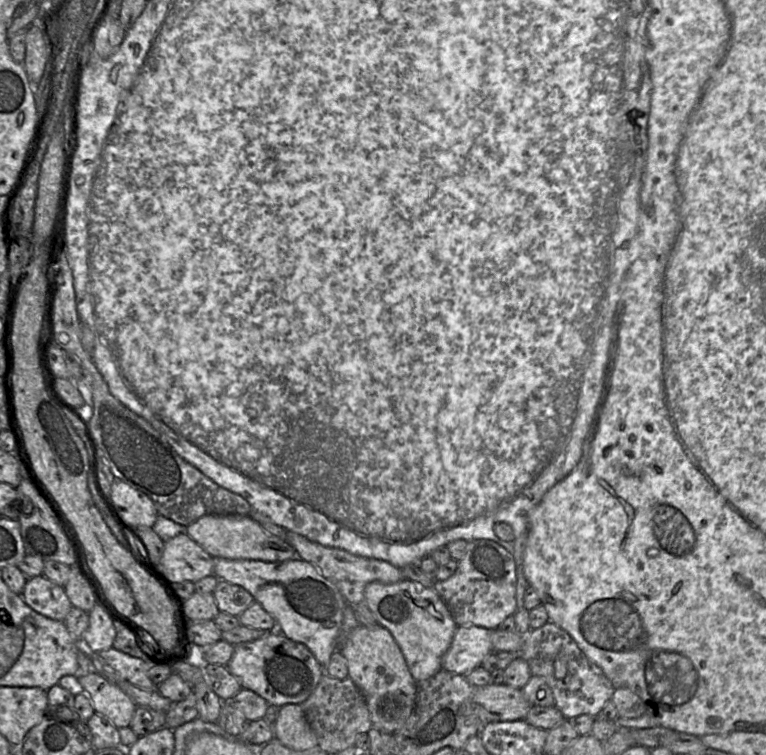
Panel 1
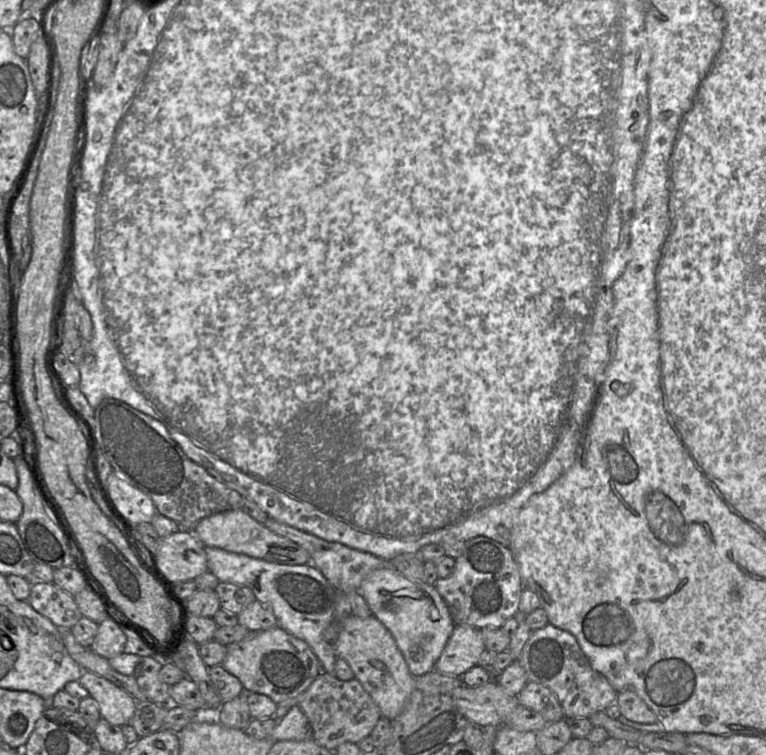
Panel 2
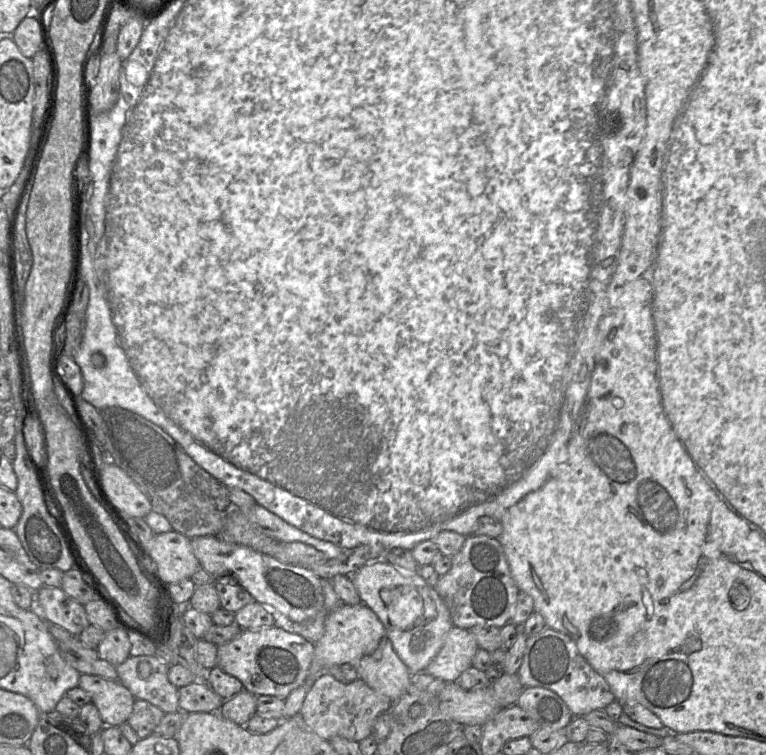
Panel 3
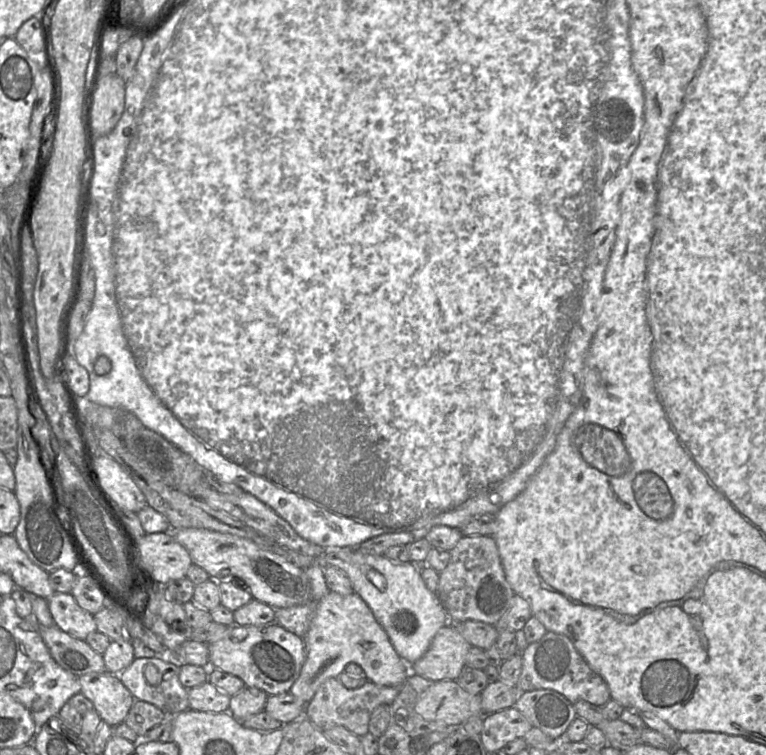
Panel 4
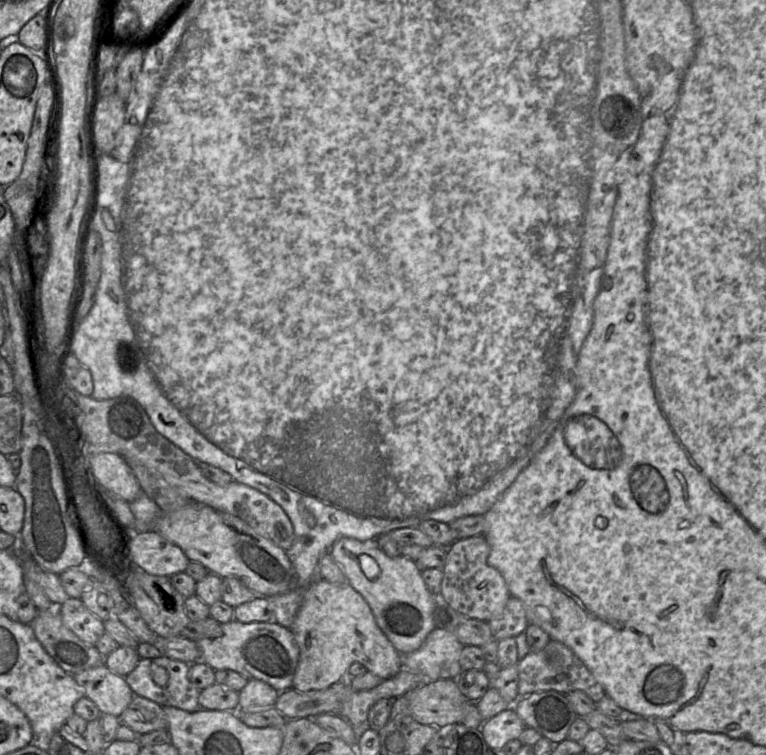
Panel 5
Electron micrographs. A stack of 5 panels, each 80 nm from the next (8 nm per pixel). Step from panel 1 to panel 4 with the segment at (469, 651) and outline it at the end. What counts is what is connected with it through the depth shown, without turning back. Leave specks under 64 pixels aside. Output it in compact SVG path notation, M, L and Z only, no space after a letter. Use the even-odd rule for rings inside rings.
M449 623L439 629L434 636L426 653L410 666L411 673L415 673L432 682L442 680L456 680L465 667L465 657L472 647Z

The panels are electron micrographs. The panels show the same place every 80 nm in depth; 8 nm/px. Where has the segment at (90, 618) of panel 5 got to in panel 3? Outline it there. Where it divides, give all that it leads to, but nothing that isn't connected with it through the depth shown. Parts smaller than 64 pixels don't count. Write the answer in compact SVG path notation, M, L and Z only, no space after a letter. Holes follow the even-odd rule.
M43 586L34 593L34 608L48 623L61 626L73 636L78 636L90 625L84 605L67 595L61 587Z

